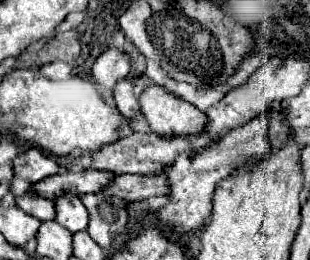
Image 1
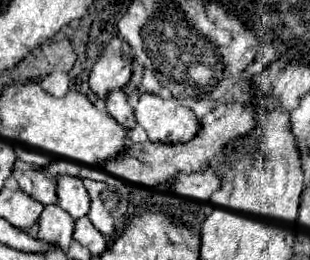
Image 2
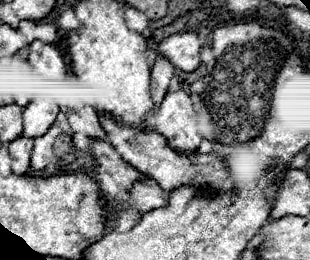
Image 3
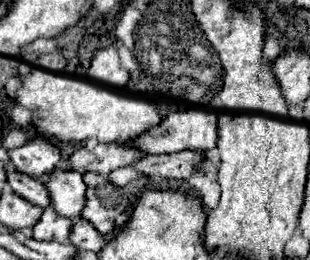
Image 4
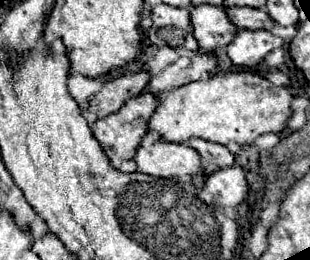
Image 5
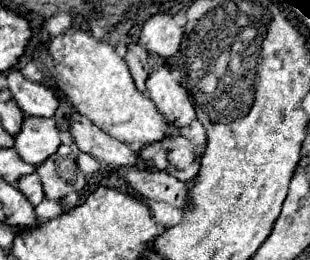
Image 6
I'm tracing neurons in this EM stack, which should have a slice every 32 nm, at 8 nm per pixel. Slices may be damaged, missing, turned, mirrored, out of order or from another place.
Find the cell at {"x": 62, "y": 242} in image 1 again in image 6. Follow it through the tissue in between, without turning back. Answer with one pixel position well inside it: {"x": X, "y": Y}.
{"x": 7, "y": 164}

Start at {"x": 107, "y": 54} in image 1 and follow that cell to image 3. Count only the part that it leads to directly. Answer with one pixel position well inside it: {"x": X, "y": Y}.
{"x": 183, "y": 52}

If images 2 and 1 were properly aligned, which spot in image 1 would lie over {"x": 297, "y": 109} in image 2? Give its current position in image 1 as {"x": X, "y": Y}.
{"x": 300, "y": 97}

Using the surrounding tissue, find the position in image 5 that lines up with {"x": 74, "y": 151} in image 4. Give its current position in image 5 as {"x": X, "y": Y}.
{"x": 218, "y": 64}

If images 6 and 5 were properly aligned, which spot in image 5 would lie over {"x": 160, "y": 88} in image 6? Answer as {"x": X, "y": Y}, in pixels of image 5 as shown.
{"x": 187, "y": 158}

